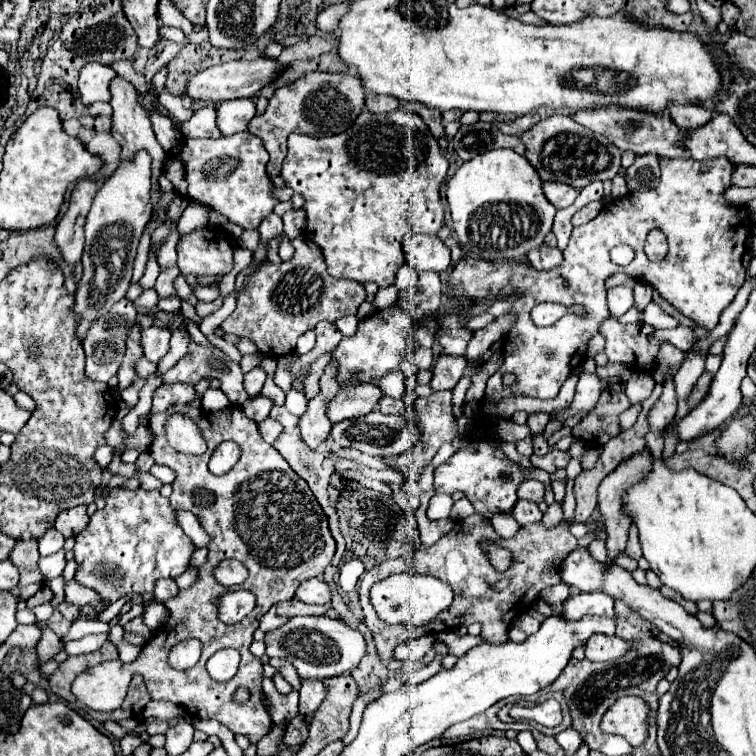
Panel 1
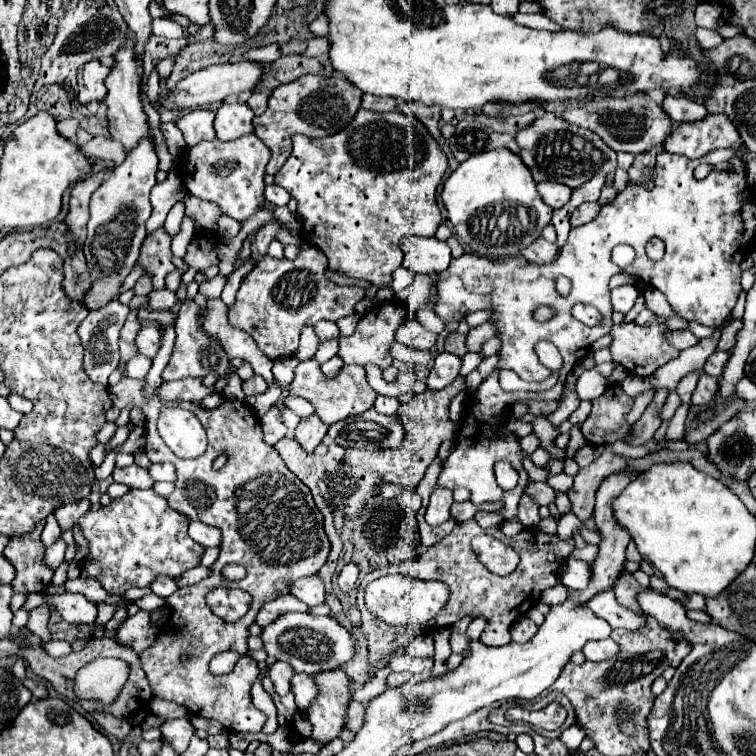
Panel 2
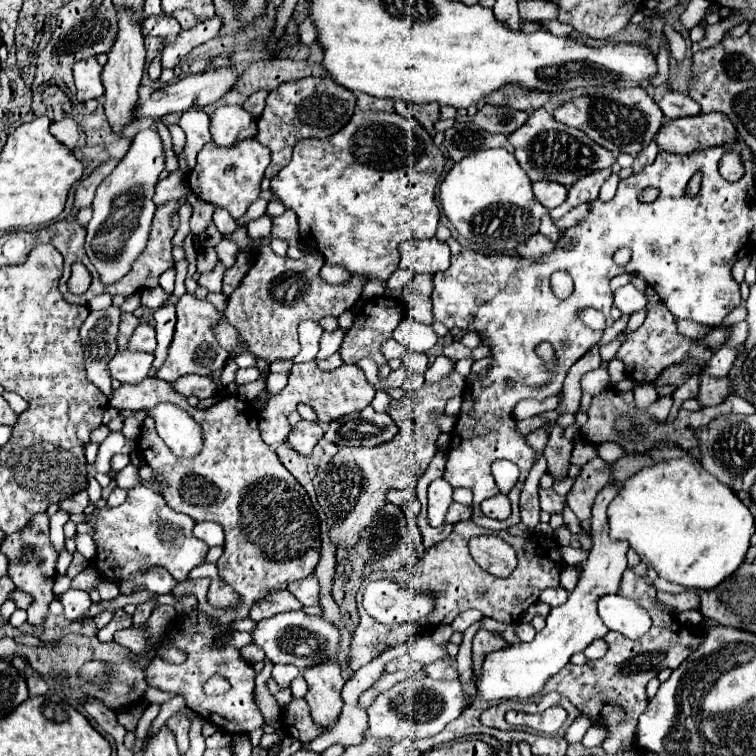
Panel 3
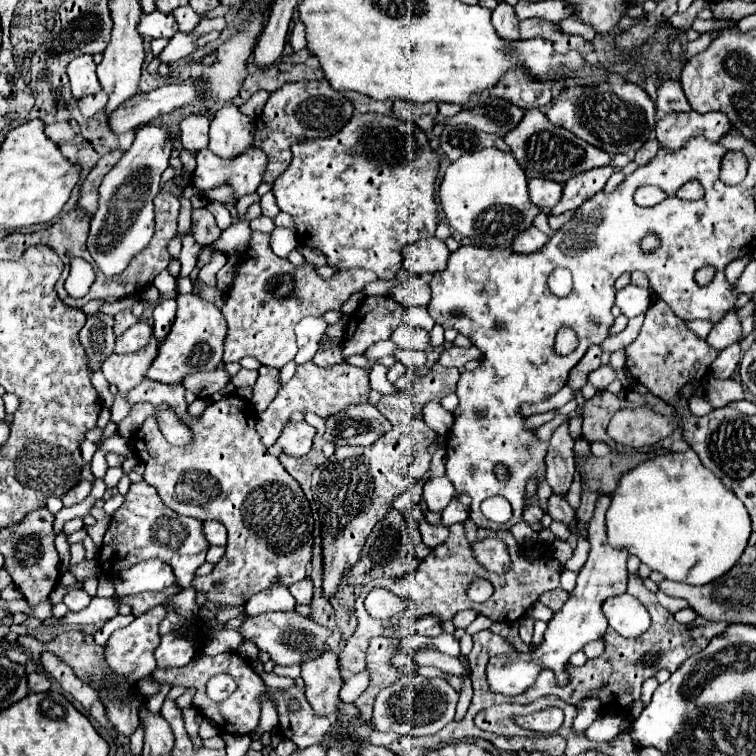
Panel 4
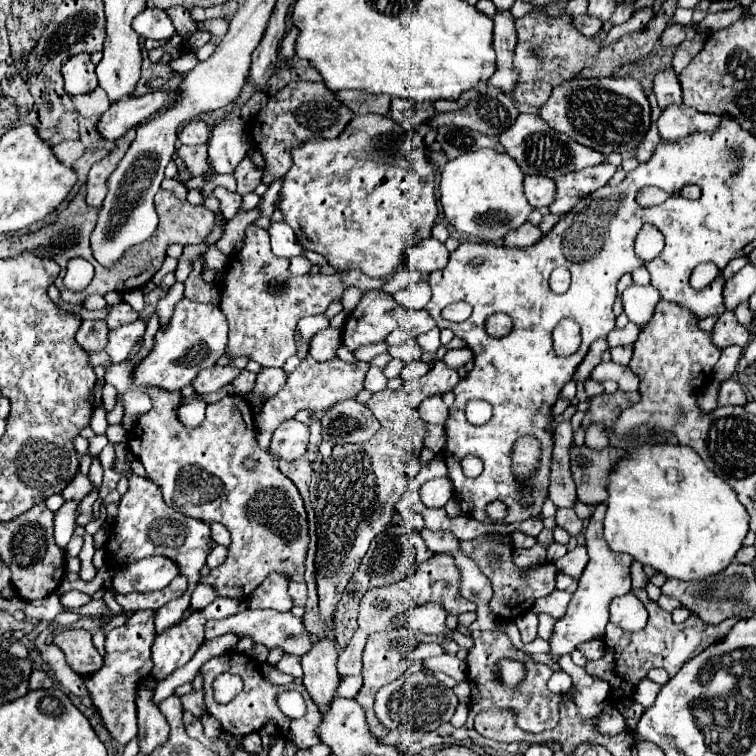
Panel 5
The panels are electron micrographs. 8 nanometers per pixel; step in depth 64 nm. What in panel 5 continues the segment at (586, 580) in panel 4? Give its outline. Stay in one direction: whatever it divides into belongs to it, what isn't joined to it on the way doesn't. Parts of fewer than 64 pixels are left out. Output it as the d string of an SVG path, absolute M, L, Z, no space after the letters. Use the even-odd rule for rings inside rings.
M600 504L596 506L588 528L586 528L586 548L588 548L588 556L590 562L584 568L584 574L578 580L578 588L570 600L568 612L556 622L554 626L554 634L548 640L552 646L552 656L558 658L562 654L570 654L576 650L576 646L580 642L588 642L594 638L600 638L604 634L604 628L608 624L610 612L608 612L608 604L612 598L628 594L630 592L630 564L634 562L632 556L628 554L614 554L602 534L602 522L604 522L604 512L606 506ZM502 660L500 662L500 678L508 686L516 686L524 678L524 666L514 660ZM563 670L554 672L551 676L548 687L553 693L566 693L572 687L572 678Z

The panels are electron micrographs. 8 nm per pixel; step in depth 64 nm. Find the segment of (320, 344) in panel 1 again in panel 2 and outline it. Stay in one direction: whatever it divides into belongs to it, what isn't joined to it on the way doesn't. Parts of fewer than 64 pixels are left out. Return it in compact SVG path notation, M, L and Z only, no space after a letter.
M324 320L324 322L318 322L314 328L316 328L316 334L320 336L320 340L330 340L330 338L338 338L340 336L336 322Z

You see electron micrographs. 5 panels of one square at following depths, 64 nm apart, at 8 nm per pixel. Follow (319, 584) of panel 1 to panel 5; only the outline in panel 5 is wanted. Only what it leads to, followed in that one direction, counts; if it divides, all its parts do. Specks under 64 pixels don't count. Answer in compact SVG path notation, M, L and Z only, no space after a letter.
M290 582L288 594L290 594L294 606L304 606L306 604L306 584L304 582Z

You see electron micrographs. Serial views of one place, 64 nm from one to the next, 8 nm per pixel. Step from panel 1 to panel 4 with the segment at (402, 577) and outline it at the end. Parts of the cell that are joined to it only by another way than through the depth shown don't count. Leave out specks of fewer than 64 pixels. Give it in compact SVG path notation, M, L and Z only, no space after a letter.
M374 588L368 594L364 604L366 604L368 614L374 618L392 618L410 606L408 600L400 600L398 596L394 596L392 592L388 592L384 588Z

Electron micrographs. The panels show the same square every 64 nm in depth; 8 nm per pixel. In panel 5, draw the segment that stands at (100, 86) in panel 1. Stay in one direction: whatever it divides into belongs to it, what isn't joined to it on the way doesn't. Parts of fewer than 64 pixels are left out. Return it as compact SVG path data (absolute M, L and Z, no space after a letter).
M86 52L76 54L70 60L66 60L62 66L62 76L64 76L64 90L70 96L88 94L98 86L94 64L90 62L90 54Z

